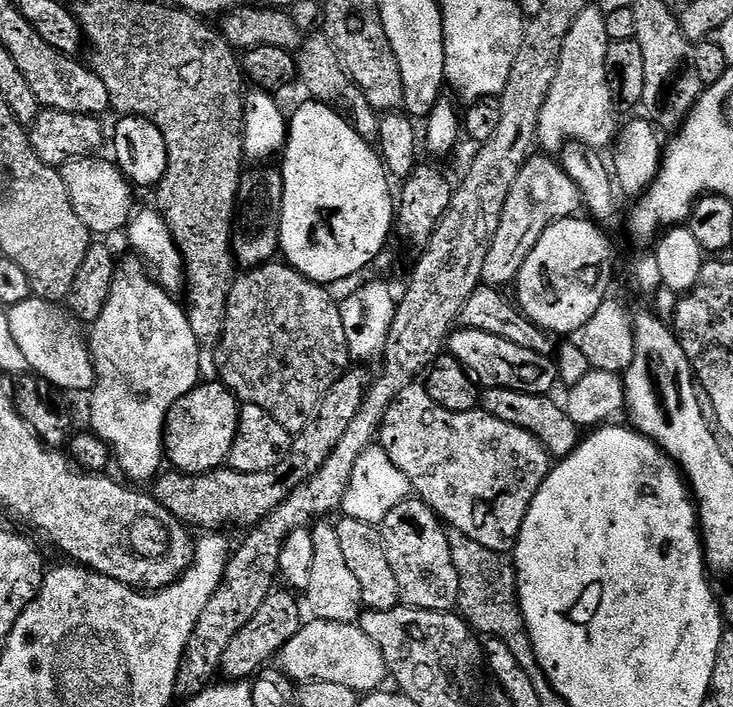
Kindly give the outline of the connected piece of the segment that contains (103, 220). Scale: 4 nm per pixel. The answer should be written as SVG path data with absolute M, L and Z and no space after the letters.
M99 155L80 156L76 160L70 160L63 165L64 181L66 188L70 194L70 200L74 206L78 218L82 218L84 225L90 229L93 234L100 238L108 238L111 232L123 233L127 229L128 221L134 215L134 207L132 208L132 188L129 177L121 172L119 167L111 159L99 160Z

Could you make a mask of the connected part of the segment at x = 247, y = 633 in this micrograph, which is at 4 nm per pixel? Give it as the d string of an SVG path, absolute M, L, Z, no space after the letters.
M273 590L266 598L266 602L262 602L262 606L258 606L254 618L250 618L250 622L246 622L246 626L242 626L242 630L238 630L236 637L230 641L226 654L222 654L222 666L220 667L220 672L228 675L225 677L229 681L235 682L255 677L271 661L268 659L271 656L272 659L279 657L286 642L290 642L290 638L294 638L294 634L298 634L298 630L302 626L300 604L291 596L293 595L291 591L285 591Z

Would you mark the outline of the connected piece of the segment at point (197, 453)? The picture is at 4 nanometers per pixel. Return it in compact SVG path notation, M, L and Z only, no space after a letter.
M201 382L190 390L170 410L164 421L164 450L166 460L177 472L197 476L225 467L234 446L234 438L240 421L241 401L224 384Z

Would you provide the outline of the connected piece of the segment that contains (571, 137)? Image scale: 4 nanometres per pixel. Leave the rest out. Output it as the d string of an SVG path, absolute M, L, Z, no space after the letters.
M593 6L582 10L570 30L560 55L558 78L542 106L536 139L545 153L556 154L569 142L588 144L597 150L611 145L617 138L618 109L612 98L606 58L610 43L606 34L605 13Z

